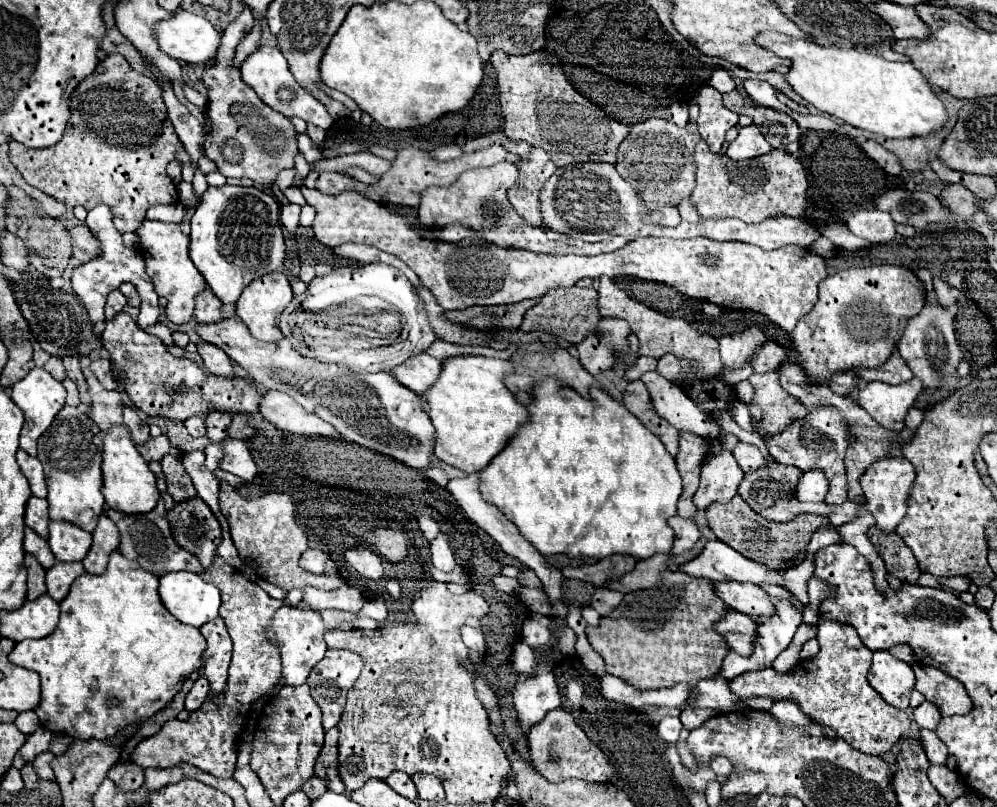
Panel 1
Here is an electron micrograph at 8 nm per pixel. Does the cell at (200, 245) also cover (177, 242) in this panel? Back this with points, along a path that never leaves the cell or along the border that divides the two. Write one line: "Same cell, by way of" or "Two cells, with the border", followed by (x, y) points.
Two cells, with the border (189, 237), (189, 256), (193, 264), (195, 264), (195, 268), (205, 278), (208, 287)

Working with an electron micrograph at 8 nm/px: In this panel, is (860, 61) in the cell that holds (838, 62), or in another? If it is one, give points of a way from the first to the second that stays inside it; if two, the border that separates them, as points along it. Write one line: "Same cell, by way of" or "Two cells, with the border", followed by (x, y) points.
Same cell, by way of (849, 62)

